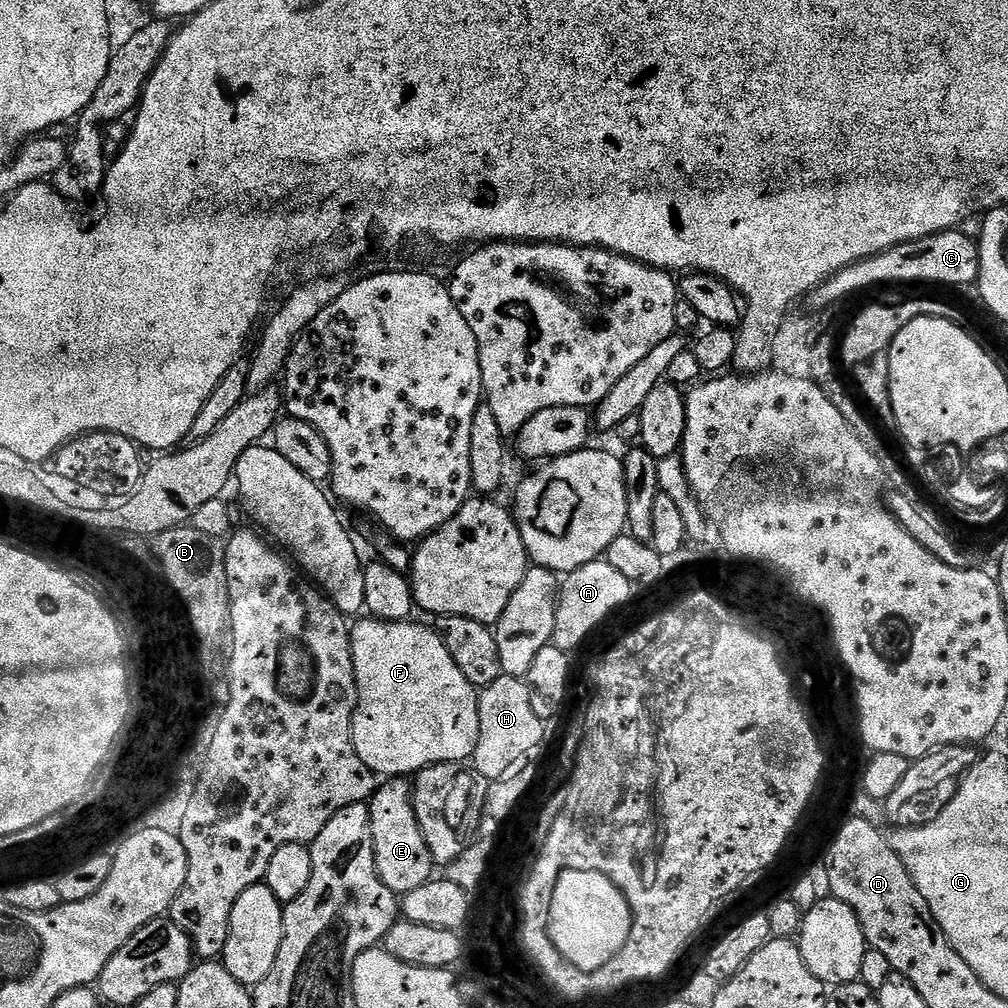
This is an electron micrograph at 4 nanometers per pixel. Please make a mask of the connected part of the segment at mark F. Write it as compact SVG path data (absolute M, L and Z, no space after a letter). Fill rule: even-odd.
M360 618L351 625L352 666L356 679L356 709L352 741L358 758L380 778L408 778L431 764L471 761L478 746L478 690L458 670L446 642L435 627L408 620Z

